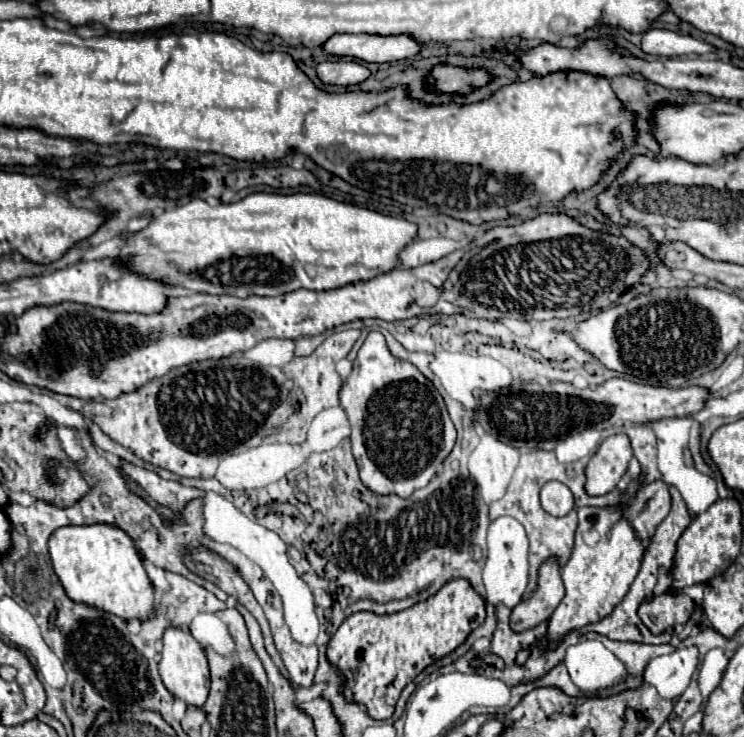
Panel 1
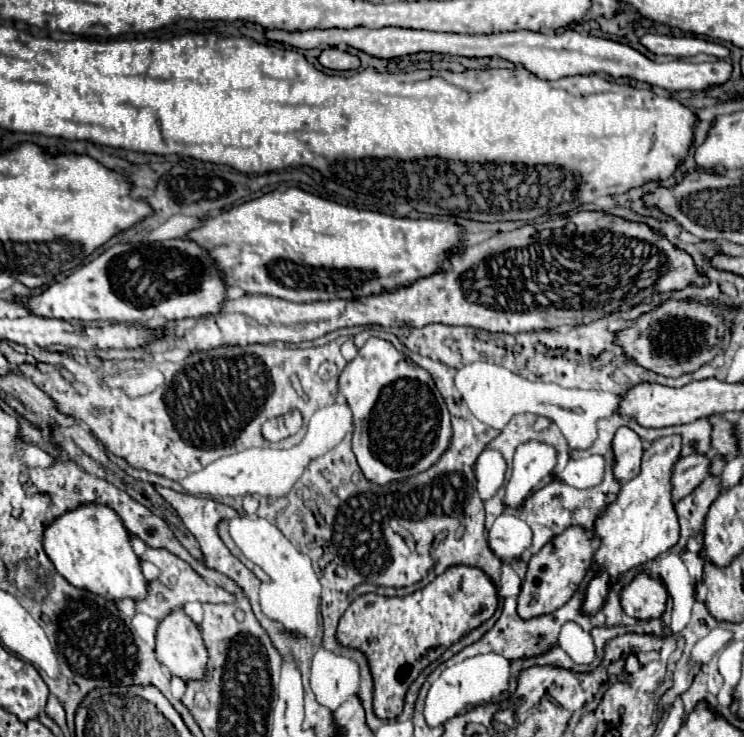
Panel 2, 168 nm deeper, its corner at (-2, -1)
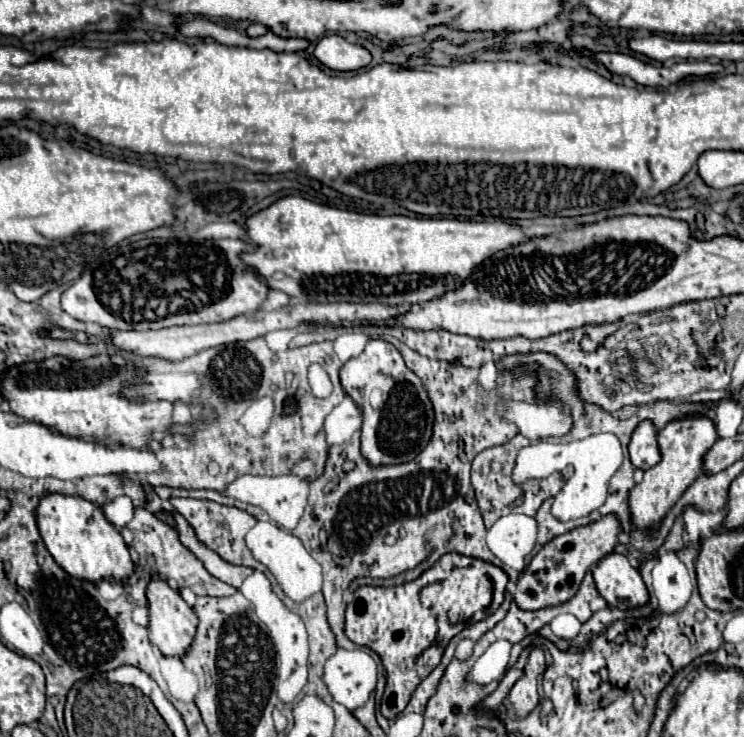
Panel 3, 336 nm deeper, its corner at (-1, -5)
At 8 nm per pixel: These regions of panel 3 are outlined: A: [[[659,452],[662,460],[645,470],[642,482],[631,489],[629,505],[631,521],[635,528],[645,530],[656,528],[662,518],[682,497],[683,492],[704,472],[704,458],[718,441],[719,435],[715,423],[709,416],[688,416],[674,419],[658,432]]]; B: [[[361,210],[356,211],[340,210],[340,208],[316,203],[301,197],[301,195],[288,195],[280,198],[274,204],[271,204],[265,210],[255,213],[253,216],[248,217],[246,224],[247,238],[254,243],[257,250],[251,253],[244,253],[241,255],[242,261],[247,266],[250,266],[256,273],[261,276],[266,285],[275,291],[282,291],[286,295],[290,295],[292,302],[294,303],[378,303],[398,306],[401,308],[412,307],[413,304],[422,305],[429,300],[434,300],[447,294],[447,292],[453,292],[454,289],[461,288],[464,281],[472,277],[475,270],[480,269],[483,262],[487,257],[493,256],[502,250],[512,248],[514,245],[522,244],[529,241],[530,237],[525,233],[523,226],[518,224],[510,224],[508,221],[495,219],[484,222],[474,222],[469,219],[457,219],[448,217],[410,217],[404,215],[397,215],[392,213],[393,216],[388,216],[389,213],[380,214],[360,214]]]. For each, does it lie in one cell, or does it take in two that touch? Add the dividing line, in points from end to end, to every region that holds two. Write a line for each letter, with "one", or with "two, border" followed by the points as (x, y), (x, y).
A: one
B: one

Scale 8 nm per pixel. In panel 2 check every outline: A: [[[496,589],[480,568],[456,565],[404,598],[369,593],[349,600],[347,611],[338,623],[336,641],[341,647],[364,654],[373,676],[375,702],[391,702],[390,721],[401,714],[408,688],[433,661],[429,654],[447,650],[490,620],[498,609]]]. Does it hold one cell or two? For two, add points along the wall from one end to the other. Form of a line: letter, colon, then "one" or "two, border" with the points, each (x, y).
A: one

